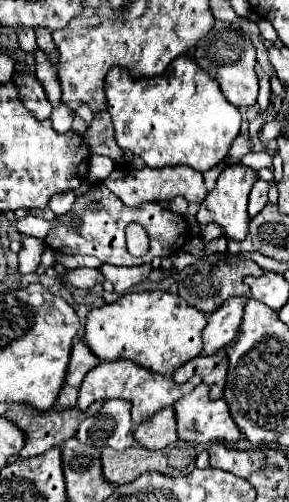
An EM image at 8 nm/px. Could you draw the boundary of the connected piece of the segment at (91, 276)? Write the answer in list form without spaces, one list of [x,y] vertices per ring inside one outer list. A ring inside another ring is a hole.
[[[75,268],[67,274],[67,278],[63,278],[63,282],[73,284],[73,286],[83,288],[83,290],[93,288],[97,282],[103,282],[103,280],[105,280],[105,276],[97,268]]]

